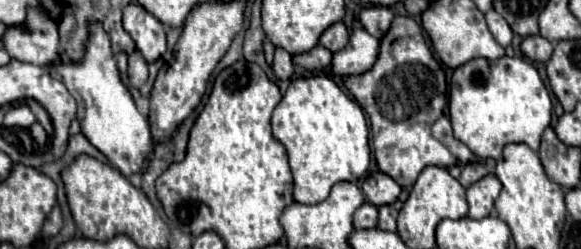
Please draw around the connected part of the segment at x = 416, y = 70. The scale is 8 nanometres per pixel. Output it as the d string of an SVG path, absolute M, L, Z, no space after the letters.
M395 16L389 32L381 38L381 48L377 62L373 64L371 70L365 74L349 76L345 80L345 88L349 94L357 100L357 104L363 108L363 112L371 120L371 134L373 134L373 148L375 148L375 160L381 172L389 174L399 186L409 188L415 184L417 176L425 166L439 166L439 168L449 168L457 164L457 158L439 142L431 136L431 126L435 120L443 116L443 108L447 104L447 82L445 74L439 66L439 62L433 58L429 52L425 38L421 34L421 28L411 16Z

